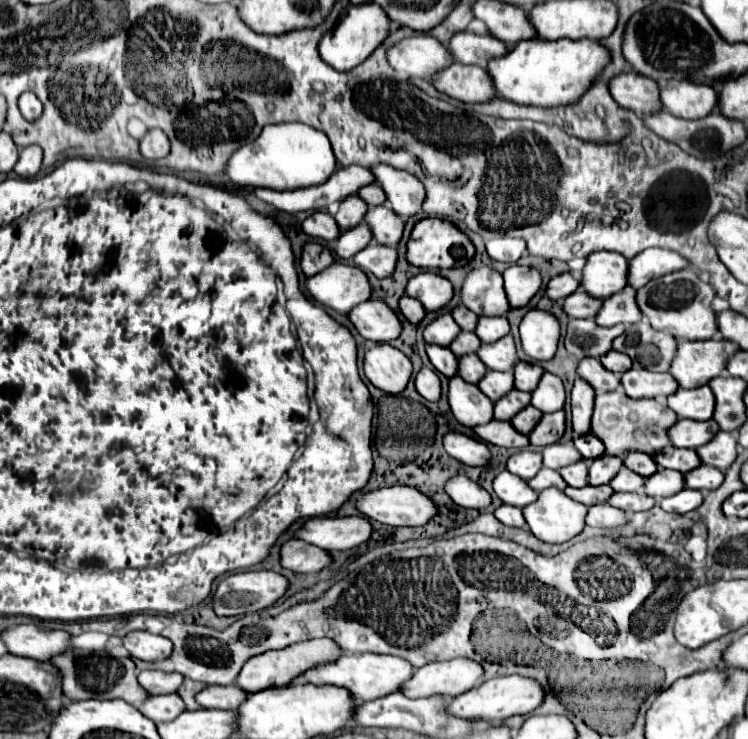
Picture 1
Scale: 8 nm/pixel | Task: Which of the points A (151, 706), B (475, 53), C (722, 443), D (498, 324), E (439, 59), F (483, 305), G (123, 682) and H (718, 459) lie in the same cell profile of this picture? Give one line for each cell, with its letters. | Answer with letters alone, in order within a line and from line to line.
A
B
C H
D
E
F
G

